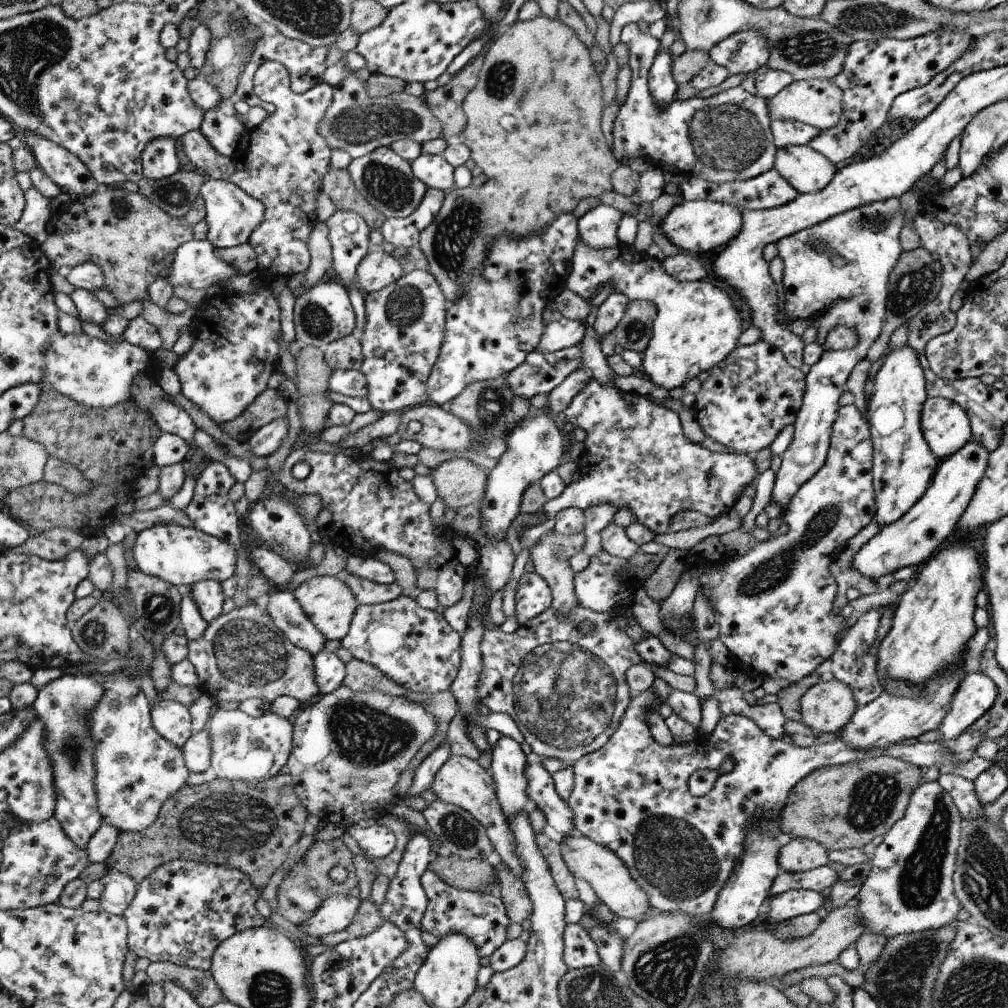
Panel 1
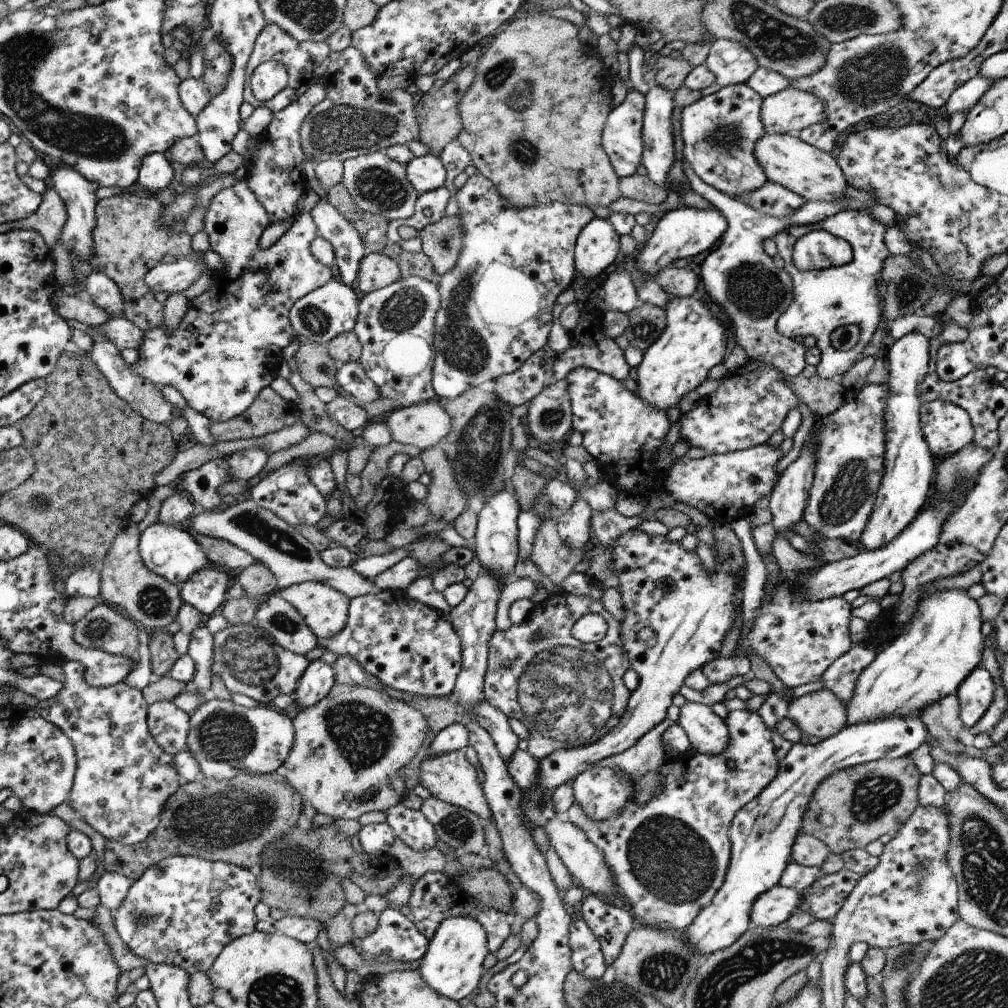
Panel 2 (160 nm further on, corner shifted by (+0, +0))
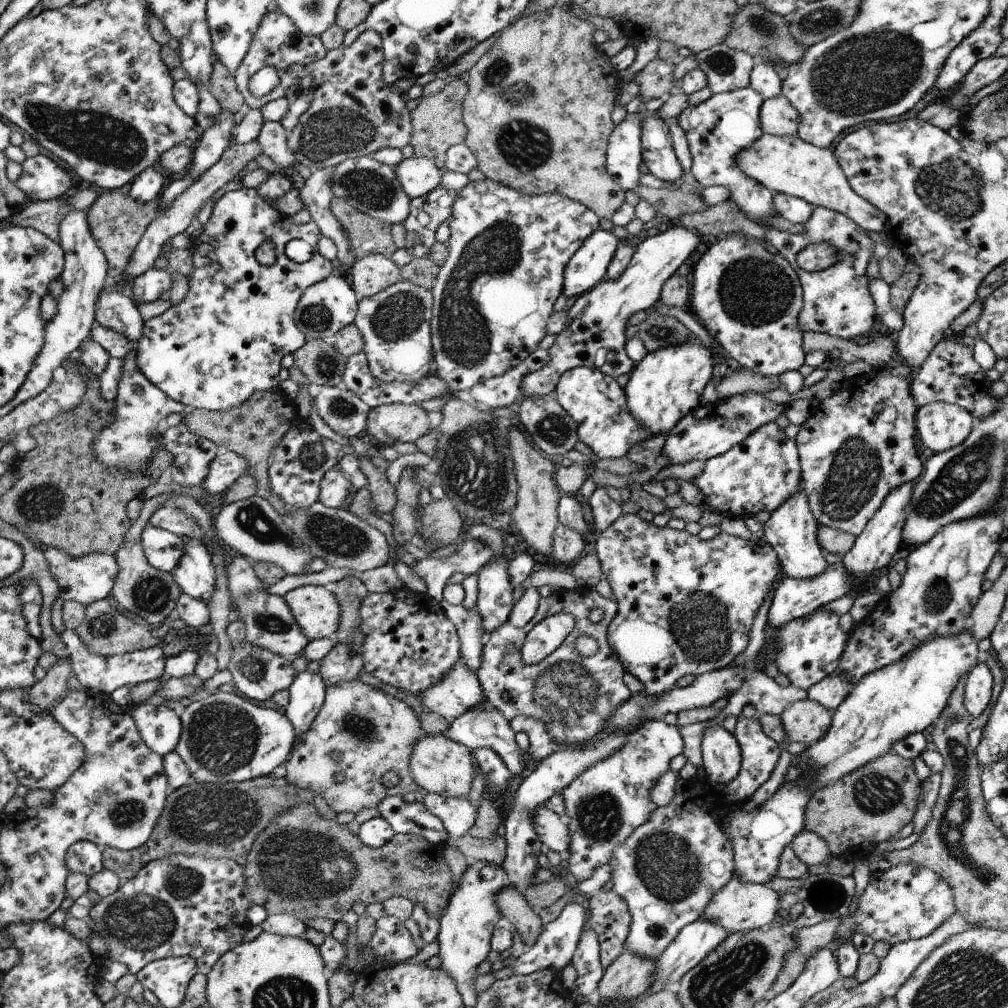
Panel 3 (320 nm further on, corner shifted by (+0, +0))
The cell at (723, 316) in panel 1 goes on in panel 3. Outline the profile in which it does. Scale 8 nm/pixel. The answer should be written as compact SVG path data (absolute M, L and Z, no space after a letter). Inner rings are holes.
M693 336L679 347L658 349L635 363L623 389L627 395L628 410L637 424L652 436L668 435L682 418L701 404L700 395L708 381L715 378L717 361L712 350L707 349L698 337Z

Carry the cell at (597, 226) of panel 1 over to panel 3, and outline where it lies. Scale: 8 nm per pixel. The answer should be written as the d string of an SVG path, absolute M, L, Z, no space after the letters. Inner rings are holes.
M598 229L592 233L566 266L564 296L573 300L594 289L602 278L606 278L619 241L613 231Z

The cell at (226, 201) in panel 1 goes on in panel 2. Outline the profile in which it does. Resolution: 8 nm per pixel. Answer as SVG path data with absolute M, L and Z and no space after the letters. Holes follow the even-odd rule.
M246 180L238 181L231 188L221 190L218 194L215 194L207 210L208 211L204 219L204 231L206 231L206 234L209 236L211 250L214 250L214 252L216 252L216 254L224 260L224 268L215 272L214 280L211 282L211 287L205 295L201 296L201 298L195 297L189 301L189 307L187 308L186 314L178 323L177 328L167 329L166 327L163 327L163 324L160 324L152 327L150 330L143 331L142 346L137 348L138 360L136 360L134 364L130 365L130 368L132 368L132 372L134 372L134 374L142 376L144 380L148 380L160 388L173 385L174 388L176 388L176 390L178 390L178 392L180 392L180 394L182 394L185 398L187 406L190 406L190 408L194 408L197 412L204 414L204 416L211 420L211 422L226 422L227 420L236 418L236 416L240 416L240 414L243 414L245 410L248 410L262 390L267 388L270 385L270 382L279 376L279 365L285 360L282 351L286 348L286 346L290 346L290 342L292 342L296 336L299 336L294 327L291 325L290 319L290 312L291 309L294 308L295 302L299 301L300 298L306 296L308 293L311 293L313 290L323 287L333 277L330 272L330 267L321 263L311 253L311 240L318 236L318 231L317 226L309 213L298 215L293 225L288 228L288 230L270 248L260 249L258 247L260 235L272 222L267 214L266 207L259 201L255 191L251 189Z

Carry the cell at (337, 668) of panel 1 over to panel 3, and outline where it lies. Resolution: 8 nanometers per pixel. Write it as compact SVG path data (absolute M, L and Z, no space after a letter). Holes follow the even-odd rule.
M306 670L297 675L294 684L290 685L287 689L289 701L285 706L285 714L296 729L296 742L298 743L303 735L311 730L315 718L319 716L320 709L323 708L324 701L326 700L327 685L318 673L314 674Z

